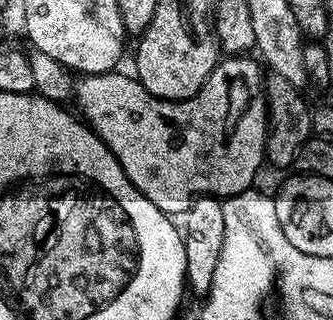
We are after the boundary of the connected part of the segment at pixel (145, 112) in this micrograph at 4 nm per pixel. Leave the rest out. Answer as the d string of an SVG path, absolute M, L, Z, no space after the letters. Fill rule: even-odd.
M224 58L194 97L178 101L153 97L139 84L138 78L130 74L119 74L84 75L76 78L73 83L73 99L74 102L79 102L79 107L83 110L82 118L86 126L115 154L115 160L132 185L146 199L153 201L157 209L175 217L186 211L191 200L200 195L239 195L254 184L251 182L254 181L259 166L264 166L267 153L265 71L258 58Z

